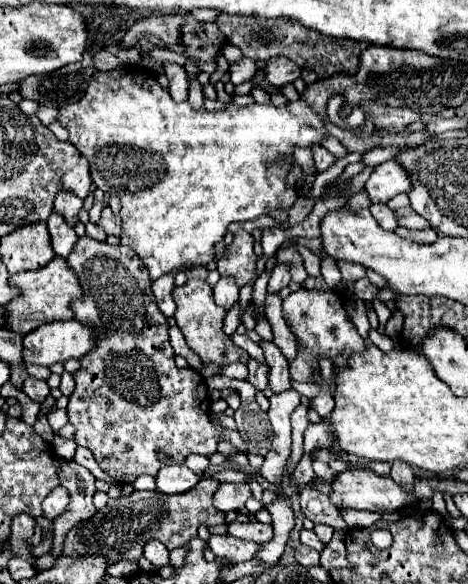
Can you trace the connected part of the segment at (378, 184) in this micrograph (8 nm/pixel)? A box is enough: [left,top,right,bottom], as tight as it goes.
[365,161,411,203]

